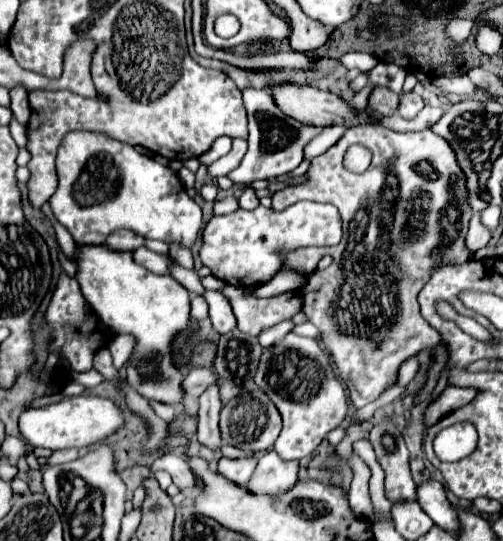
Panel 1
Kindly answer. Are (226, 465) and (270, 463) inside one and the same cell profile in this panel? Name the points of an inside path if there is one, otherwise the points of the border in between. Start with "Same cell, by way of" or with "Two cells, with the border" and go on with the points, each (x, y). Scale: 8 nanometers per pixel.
Two cells, with the border (245, 487), (250, 482), (250, 479), (252, 478), (252, 475), (254, 474), (256, 467), (258, 466), (260, 457)

